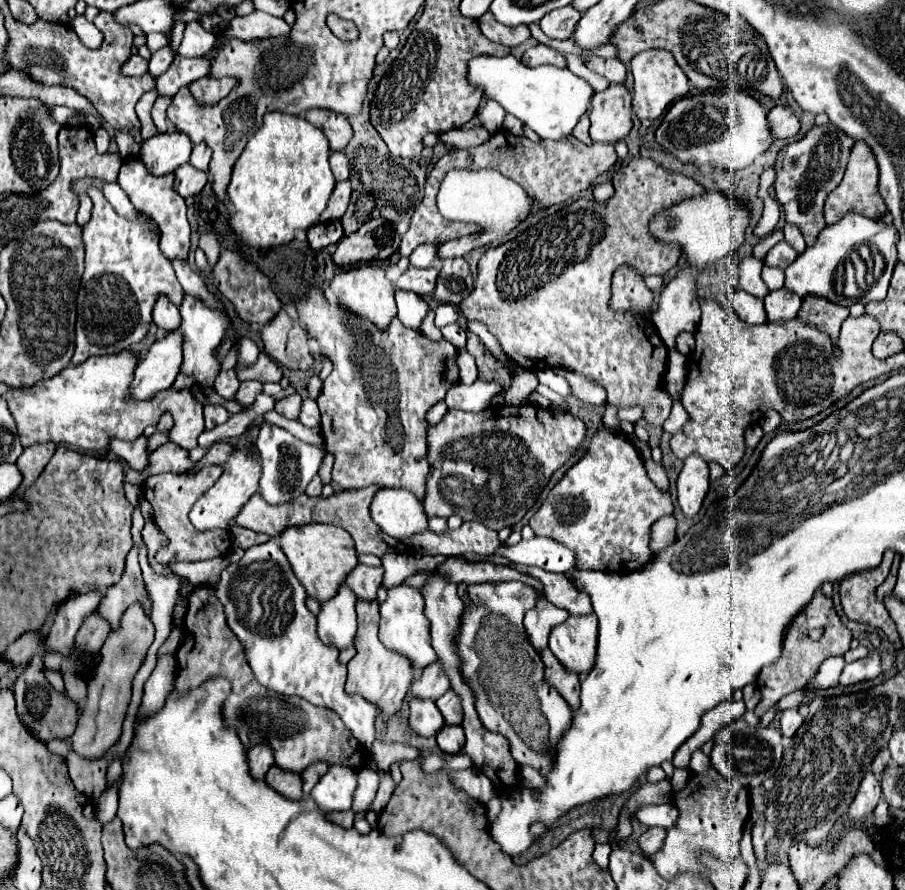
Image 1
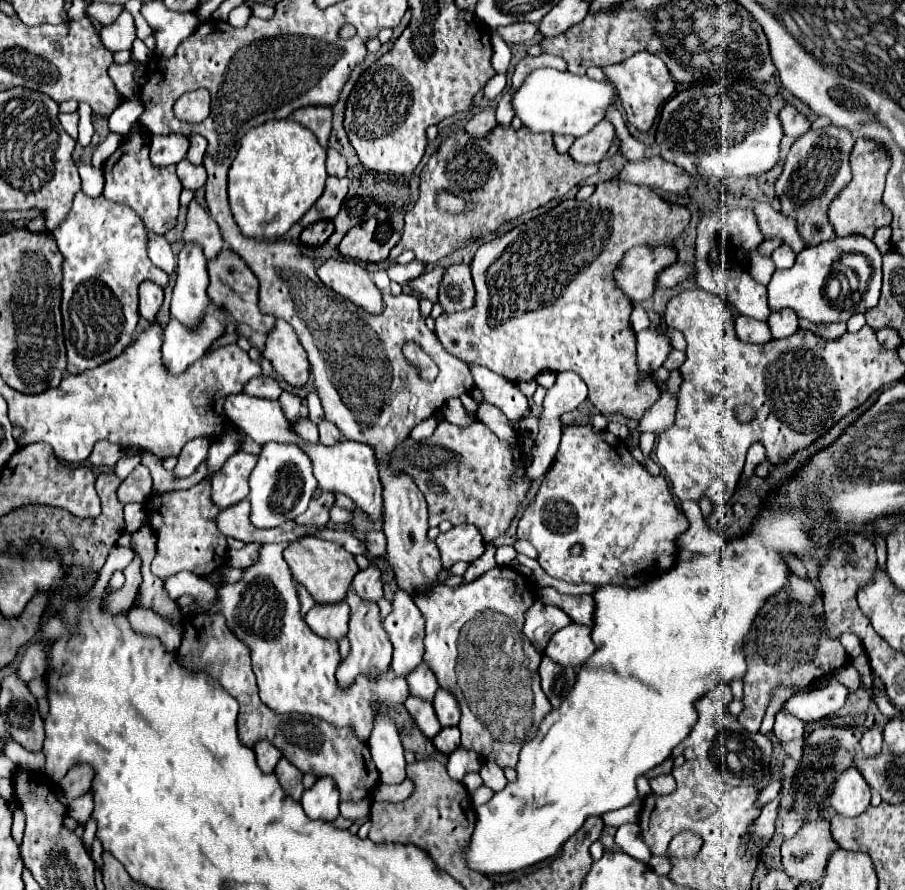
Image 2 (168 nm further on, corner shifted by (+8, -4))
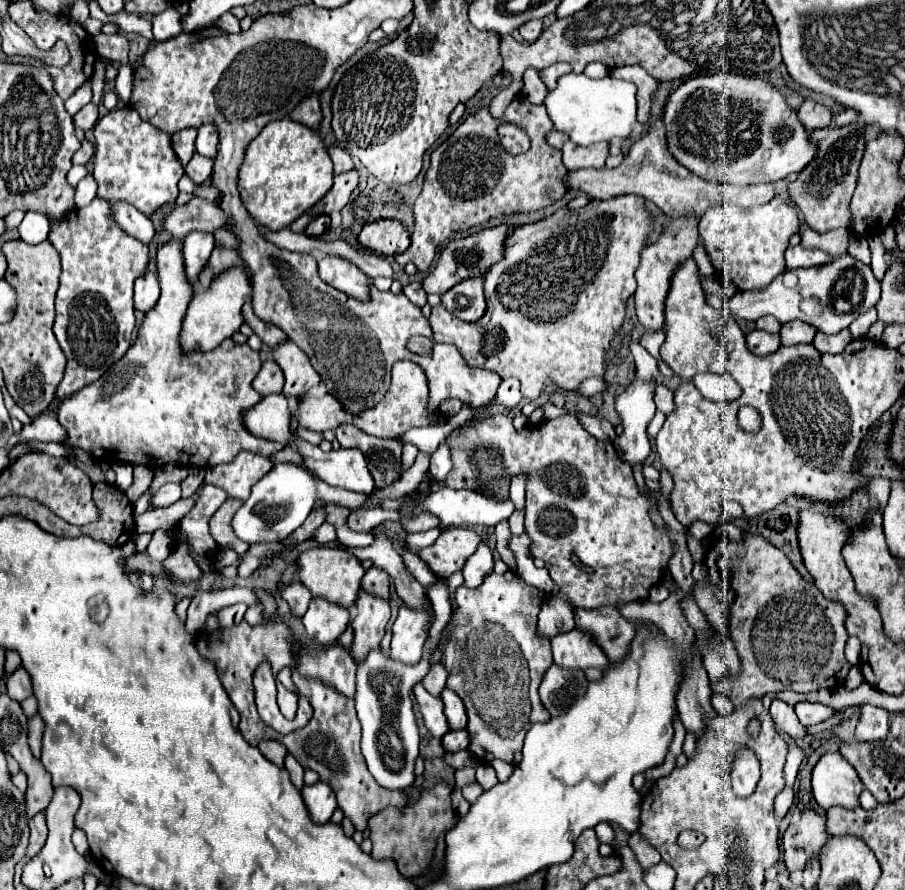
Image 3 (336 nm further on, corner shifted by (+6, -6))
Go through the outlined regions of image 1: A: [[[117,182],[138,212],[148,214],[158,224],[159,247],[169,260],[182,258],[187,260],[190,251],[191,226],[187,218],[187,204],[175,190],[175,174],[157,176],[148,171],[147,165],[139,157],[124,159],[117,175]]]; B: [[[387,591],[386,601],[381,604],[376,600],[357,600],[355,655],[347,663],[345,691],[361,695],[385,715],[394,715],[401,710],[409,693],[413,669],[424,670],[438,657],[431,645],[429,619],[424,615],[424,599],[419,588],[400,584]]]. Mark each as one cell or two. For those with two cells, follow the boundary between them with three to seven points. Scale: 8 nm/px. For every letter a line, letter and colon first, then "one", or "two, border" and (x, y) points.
A: one
B: two, border (380, 604), (379, 640), (387, 647), (403, 654), (413, 668)

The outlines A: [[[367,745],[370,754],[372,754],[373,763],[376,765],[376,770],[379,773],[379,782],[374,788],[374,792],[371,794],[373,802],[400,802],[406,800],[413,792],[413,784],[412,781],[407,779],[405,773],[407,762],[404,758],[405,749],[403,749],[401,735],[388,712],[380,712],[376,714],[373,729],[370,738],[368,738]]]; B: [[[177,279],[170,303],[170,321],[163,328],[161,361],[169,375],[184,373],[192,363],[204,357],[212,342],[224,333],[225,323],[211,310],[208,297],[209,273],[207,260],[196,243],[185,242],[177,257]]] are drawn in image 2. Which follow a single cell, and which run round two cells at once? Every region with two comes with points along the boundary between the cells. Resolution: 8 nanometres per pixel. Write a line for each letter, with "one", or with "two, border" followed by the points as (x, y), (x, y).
A: two, border (406, 779), (398, 783), (379, 782)
B: two, border (211, 310), (204, 316), (202, 324), (193, 331), (185, 327), (174, 317), (171, 318)

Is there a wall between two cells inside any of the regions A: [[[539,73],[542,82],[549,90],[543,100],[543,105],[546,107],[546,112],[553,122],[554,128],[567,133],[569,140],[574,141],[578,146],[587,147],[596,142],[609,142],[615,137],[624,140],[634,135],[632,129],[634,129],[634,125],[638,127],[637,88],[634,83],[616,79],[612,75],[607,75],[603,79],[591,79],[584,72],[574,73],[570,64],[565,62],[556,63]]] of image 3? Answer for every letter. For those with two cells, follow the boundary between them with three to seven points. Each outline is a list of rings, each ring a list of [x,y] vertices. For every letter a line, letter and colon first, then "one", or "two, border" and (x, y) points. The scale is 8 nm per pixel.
A: two, border (572, 72), (564, 74), (557, 81), (555, 87), (549, 91)

